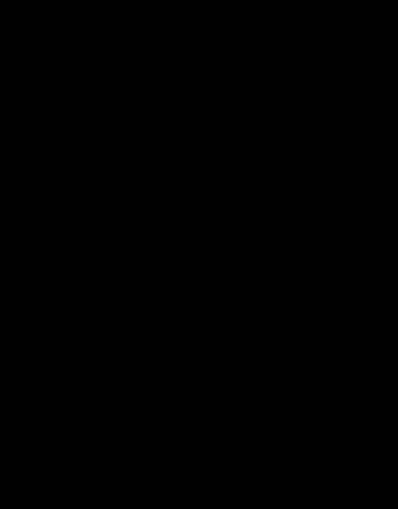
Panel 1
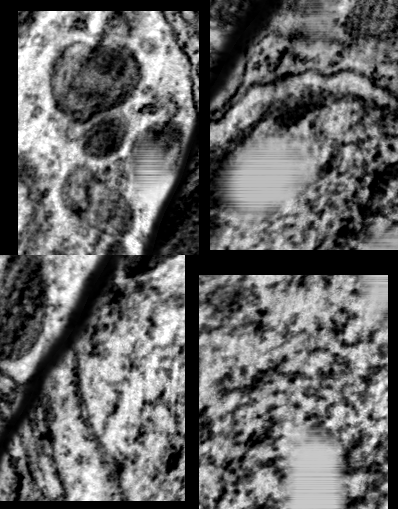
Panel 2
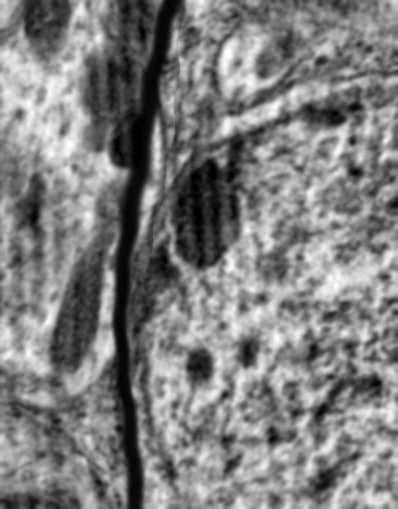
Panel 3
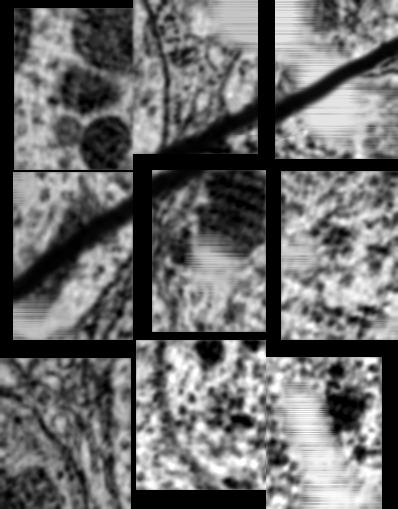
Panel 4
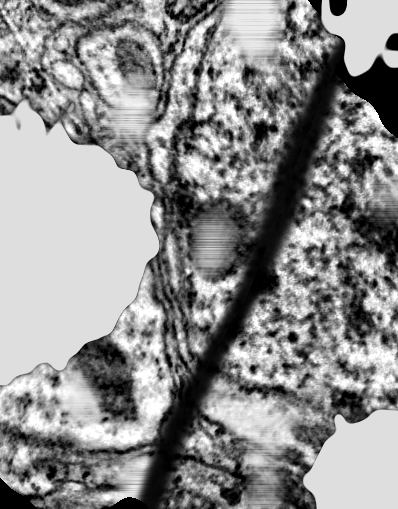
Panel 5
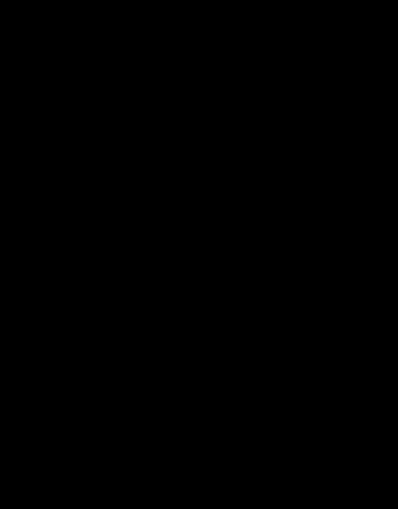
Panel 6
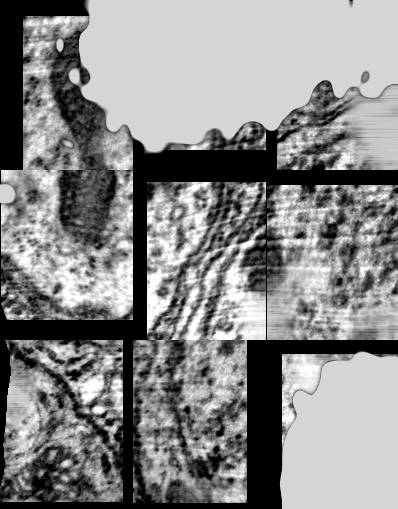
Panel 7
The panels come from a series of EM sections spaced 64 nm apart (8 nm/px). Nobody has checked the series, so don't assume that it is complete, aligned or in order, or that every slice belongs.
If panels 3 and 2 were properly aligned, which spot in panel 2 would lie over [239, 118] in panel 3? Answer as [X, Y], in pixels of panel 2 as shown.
[216, 125]

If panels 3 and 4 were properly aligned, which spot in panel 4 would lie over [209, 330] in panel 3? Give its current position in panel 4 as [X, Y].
[233, 327]

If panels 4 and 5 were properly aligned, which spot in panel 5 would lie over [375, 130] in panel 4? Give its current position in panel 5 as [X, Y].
[250, 80]

